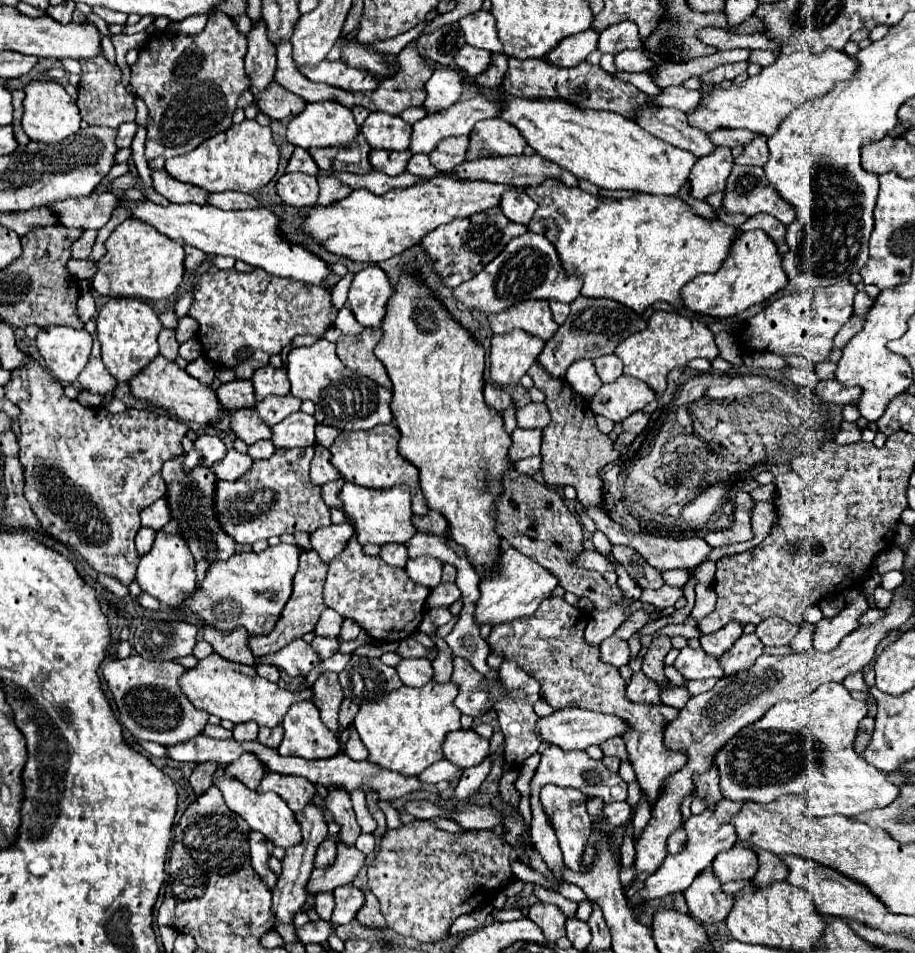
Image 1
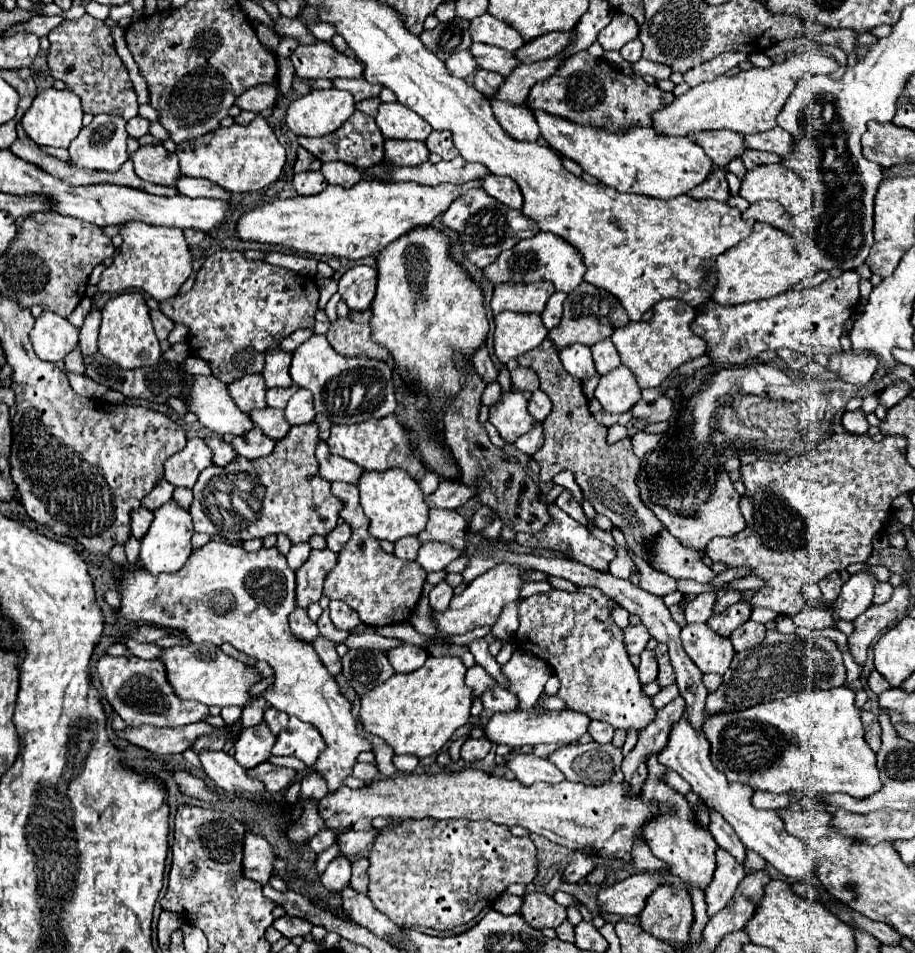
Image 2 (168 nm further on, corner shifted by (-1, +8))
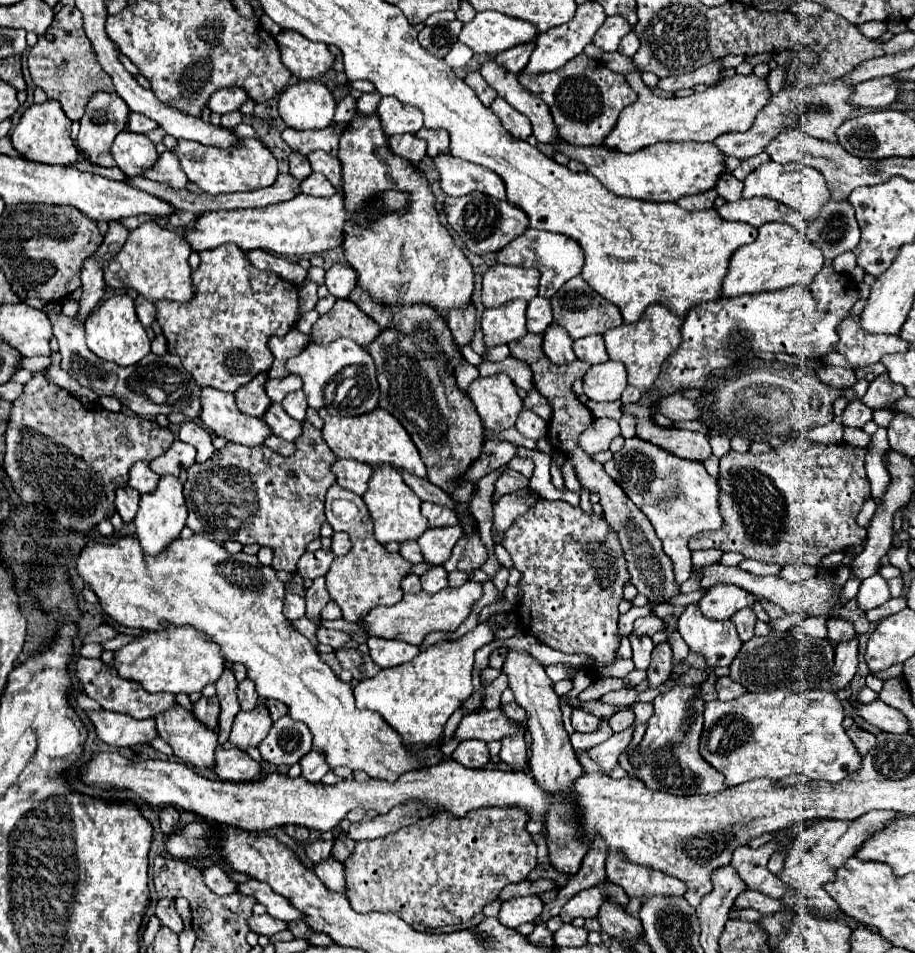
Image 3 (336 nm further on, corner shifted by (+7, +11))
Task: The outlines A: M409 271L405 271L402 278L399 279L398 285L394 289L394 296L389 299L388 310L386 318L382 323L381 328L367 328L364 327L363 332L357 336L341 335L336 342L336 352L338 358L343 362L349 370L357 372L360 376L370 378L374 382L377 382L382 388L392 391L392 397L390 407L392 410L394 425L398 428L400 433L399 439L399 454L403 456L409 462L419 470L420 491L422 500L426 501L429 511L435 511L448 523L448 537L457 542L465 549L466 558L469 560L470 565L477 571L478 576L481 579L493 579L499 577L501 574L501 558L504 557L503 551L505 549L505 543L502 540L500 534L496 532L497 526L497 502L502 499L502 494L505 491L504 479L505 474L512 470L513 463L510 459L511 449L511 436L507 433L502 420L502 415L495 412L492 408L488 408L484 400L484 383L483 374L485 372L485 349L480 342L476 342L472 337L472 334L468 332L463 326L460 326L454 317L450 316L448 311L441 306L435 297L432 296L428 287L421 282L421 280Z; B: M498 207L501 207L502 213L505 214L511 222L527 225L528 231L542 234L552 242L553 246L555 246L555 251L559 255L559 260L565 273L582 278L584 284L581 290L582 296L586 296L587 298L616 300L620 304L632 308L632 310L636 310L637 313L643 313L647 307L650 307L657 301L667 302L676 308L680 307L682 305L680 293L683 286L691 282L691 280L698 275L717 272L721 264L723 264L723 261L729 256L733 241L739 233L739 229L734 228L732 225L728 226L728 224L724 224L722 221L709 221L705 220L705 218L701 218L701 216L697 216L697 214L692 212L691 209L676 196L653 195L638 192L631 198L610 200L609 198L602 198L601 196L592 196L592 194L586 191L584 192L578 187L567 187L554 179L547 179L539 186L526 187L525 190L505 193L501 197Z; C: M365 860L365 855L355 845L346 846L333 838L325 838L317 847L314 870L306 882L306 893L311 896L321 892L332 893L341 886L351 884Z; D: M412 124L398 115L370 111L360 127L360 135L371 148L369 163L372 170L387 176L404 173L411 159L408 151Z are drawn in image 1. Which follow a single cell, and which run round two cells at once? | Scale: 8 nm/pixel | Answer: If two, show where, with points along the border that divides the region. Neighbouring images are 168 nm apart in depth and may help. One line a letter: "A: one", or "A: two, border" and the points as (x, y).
A: two, border (382, 328), (382, 335), (374, 346), (373, 352), (384, 365), (392, 390)
B: two, border (525, 190), (537, 204), (536, 210), (527, 225)
C: two, border (337, 842), (334, 863), (326, 867), (314, 868)
D: two, border (371, 149), (389, 150), (407, 151)

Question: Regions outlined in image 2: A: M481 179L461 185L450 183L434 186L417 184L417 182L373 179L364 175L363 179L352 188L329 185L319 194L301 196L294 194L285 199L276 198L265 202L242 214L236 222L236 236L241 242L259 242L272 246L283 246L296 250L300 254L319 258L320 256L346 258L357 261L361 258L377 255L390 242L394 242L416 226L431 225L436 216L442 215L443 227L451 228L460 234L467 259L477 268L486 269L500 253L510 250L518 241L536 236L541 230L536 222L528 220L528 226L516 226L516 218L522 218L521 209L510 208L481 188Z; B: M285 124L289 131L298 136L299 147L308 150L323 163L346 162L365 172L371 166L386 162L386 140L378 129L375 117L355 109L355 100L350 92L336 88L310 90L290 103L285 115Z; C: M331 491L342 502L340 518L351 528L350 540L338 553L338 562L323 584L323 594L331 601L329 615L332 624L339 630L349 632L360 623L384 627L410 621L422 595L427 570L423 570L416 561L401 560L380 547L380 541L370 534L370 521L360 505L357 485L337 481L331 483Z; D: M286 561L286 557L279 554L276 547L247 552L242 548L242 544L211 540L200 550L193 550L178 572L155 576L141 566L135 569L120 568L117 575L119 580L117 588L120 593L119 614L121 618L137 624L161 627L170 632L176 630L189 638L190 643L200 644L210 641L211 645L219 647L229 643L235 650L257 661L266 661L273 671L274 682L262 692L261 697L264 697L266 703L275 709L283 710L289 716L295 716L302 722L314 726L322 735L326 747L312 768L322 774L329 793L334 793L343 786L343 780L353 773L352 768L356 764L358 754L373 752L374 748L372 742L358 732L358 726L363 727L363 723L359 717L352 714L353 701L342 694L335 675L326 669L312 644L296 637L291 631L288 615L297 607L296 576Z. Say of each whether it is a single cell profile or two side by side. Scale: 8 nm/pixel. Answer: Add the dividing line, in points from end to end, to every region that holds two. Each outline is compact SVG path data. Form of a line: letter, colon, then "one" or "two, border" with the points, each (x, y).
A: two, border (480, 187), (472, 186), (464, 191), (443, 213)
B: two, border (355, 109), (338, 129), (330, 133), (321, 136), (298, 136)
C: two, border (331, 601), (339, 599), (347, 603), (356, 612), (361, 622)
D: one

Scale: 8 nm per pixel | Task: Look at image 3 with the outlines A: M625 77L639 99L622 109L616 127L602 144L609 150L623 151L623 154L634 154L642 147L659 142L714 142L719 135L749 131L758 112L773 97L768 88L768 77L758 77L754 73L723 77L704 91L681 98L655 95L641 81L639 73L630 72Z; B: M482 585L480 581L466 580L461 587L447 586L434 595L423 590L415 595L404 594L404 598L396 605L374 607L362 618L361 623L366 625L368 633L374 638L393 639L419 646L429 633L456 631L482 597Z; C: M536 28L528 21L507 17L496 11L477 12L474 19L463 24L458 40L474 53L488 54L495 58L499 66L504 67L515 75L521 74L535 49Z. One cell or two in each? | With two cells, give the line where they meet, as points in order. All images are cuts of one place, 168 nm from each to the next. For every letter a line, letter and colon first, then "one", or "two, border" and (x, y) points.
A: one
B: one
C: two, border (535, 41), (533, 39), (510, 46), (493, 56)

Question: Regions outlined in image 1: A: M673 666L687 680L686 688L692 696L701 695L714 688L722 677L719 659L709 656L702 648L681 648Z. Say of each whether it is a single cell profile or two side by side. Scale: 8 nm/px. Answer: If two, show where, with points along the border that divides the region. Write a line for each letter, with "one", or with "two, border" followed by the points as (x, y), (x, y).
A: two, border (717, 679), (715, 677), (707, 677), (687, 681)

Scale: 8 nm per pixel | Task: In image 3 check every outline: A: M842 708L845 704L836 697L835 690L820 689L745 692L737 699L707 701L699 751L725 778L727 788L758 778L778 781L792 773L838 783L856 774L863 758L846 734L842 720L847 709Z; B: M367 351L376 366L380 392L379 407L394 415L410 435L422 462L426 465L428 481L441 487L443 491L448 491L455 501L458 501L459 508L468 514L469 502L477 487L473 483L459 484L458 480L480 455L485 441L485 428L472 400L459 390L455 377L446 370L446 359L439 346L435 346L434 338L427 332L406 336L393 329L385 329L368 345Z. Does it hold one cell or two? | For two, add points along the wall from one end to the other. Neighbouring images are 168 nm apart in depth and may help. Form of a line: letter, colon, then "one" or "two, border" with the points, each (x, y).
A: one
B: one

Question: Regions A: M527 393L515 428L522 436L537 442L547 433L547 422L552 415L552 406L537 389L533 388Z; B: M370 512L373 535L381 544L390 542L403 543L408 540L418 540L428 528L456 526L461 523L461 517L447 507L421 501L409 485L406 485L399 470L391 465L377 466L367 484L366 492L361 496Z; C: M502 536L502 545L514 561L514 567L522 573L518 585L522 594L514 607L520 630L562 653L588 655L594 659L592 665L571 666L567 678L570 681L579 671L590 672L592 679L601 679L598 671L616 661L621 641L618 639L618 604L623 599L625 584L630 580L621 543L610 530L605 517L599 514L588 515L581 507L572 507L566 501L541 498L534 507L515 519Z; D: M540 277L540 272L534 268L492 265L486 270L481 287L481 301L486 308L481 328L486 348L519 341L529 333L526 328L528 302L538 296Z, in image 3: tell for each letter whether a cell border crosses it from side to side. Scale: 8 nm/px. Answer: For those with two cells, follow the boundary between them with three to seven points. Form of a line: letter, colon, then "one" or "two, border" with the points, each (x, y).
A: two, border (523, 408), (535, 412), (546, 422)
B: two, border (423, 502), (420, 505), (420, 511), (427, 520), (429, 527)
C: one
D: two, border (527, 302), (521, 298), (515, 298), (499, 306), (486, 308)

